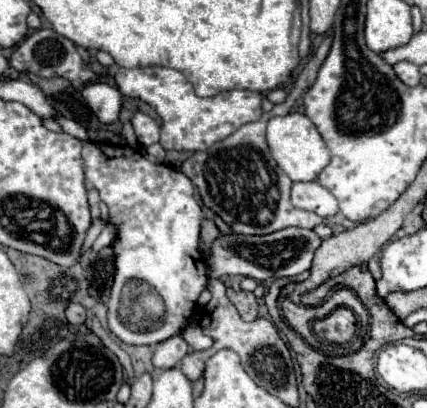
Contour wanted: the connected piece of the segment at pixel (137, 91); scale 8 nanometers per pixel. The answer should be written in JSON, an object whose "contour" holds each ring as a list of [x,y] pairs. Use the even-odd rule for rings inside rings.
{"contour":[[[138,67],[138,69],[118,69],[118,89],[126,97],[150,103],[162,119],[160,145],[164,149],[176,151],[206,151],[212,143],[228,137],[244,123],[256,121],[262,115],[260,99],[256,91],[224,91],[214,97],[202,99],[194,93],[194,87],[186,77],[168,67]]]}

